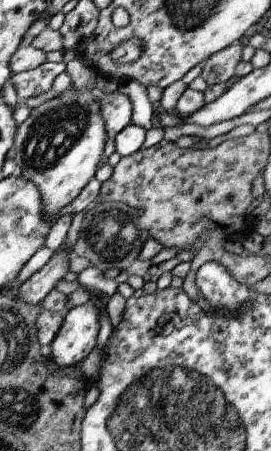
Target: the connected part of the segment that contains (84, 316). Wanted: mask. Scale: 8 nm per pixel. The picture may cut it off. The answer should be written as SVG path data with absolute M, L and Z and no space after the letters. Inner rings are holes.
M87 302L67 310L60 329L51 341L53 366L73 366L98 344L99 305Z

